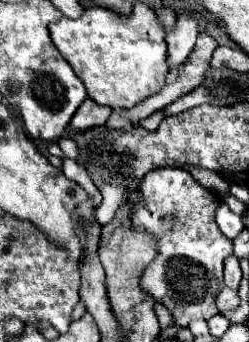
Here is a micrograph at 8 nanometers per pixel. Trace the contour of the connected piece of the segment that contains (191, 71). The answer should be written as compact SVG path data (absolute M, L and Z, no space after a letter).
M200 32L196 46L194 46L194 52L188 56L188 60L182 62L178 68L172 68L168 72L166 84L158 94L150 96L142 104L126 110L128 120L132 124L138 124L142 118L148 118L156 110L166 108L168 104L172 104L180 96L198 88L204 82L206 72L210 70L210 58L212 58L212 52L216 50L216 46L218 44L212 36L208 36L206 32Z

